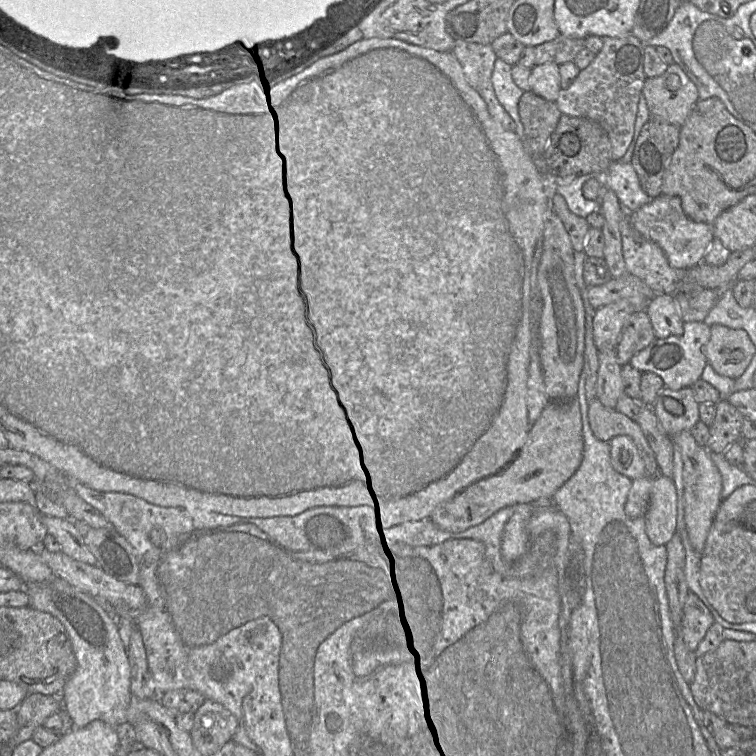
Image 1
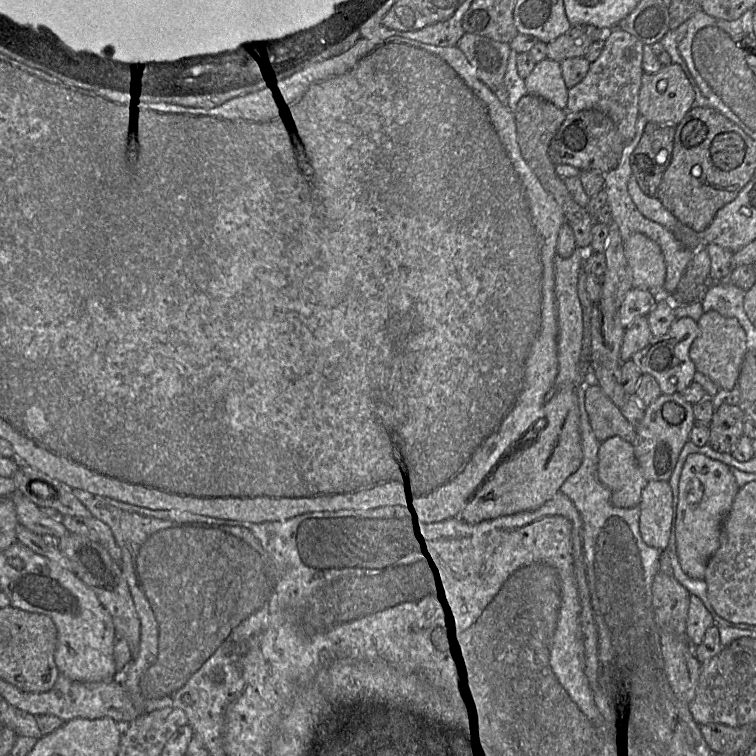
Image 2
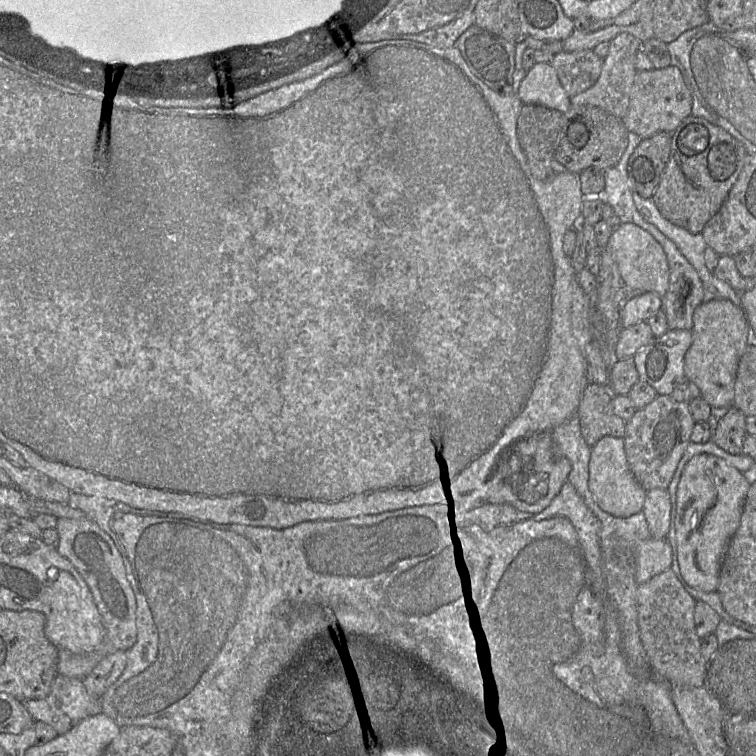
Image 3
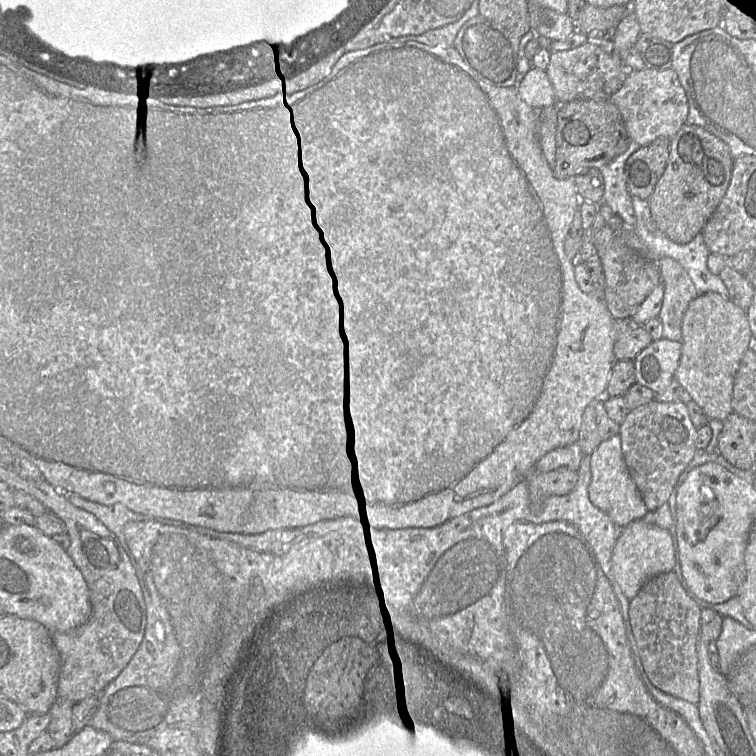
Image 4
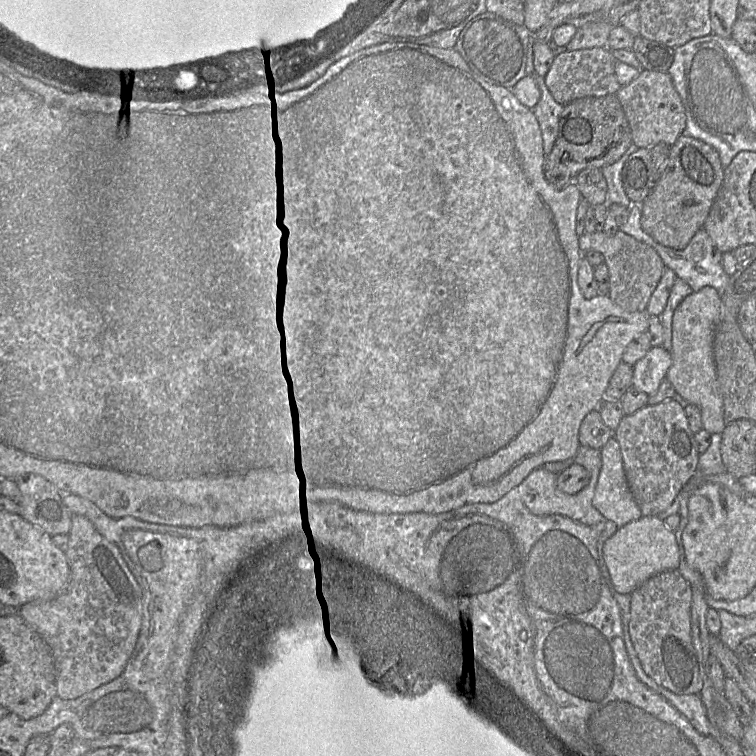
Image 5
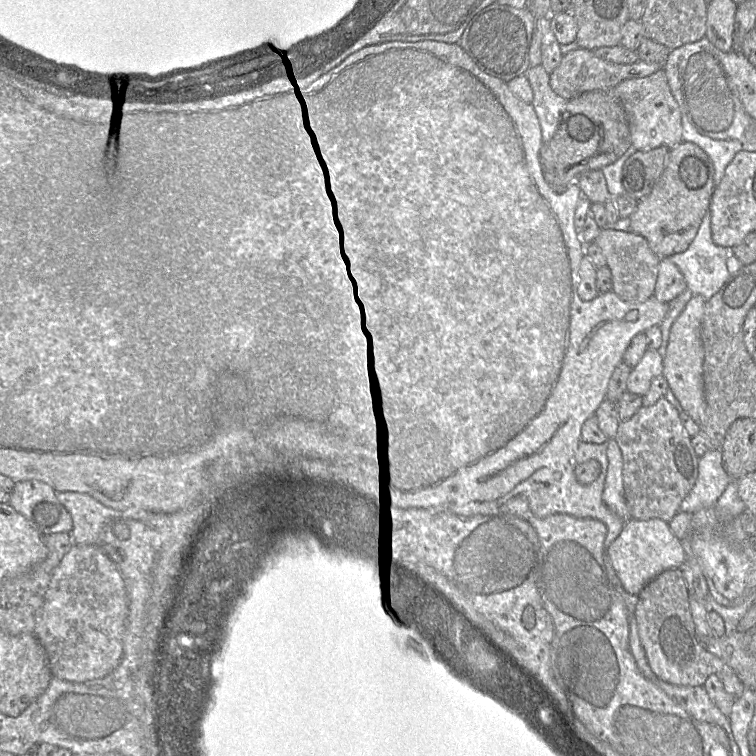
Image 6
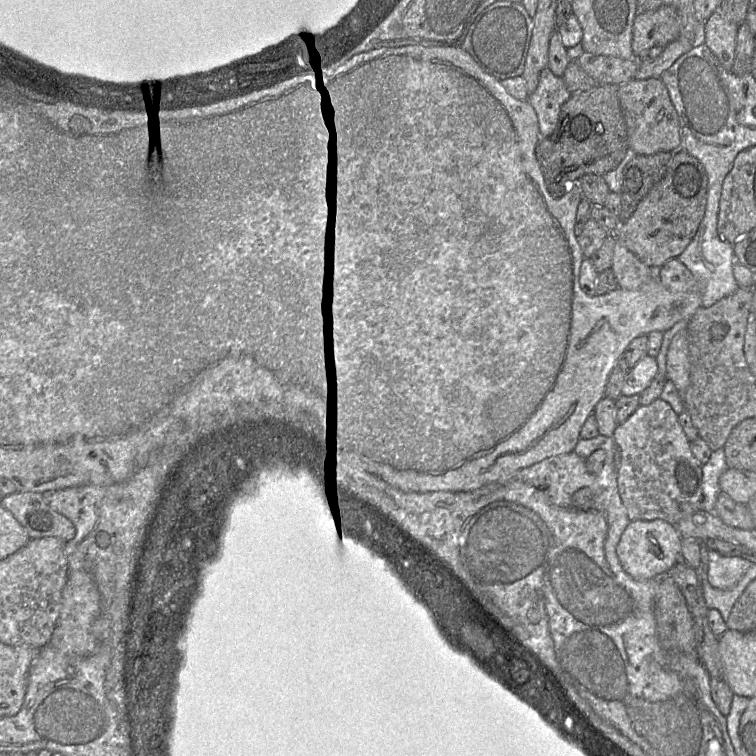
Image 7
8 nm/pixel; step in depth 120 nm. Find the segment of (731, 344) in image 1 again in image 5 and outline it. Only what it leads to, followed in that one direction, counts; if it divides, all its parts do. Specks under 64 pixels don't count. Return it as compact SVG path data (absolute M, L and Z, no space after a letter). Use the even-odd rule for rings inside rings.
M704 287L687 296L677 307L672 325L672 365L666 379L688 403L700 409L703 428L710 434L722 435L727 424L724 419L724 403L719 389L713 352L721 304L721 294L713 287Z

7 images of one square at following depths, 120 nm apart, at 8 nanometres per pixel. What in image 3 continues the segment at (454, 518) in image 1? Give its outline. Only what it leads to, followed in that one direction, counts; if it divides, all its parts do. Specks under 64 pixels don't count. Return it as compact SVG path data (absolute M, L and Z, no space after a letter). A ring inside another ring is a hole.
M552 430L533 434L507 449L488 481L486 503L509 504L521 512L537 514L549 506L567 481L572 465L554 453Z

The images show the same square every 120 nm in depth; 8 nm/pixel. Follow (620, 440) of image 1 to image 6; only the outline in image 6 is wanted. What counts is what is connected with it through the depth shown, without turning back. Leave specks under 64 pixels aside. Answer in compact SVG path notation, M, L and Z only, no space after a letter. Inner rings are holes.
M615 439L607 441L608 469L602 494L604 504L625 522L631 519L623 488L623 456Z

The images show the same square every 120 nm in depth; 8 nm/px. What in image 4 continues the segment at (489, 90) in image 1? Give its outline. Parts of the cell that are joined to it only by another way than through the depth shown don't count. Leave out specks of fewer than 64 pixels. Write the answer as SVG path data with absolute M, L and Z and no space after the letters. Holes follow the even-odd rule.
M476 15L459 30L453 47L463 60L497 87L513 87L518 74L518 49L520 38L499 24Z

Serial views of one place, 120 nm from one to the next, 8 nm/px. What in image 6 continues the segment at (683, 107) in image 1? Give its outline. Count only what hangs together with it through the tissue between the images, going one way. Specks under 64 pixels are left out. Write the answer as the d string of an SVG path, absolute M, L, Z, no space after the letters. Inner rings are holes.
M662 68L643 78L626 79L613 89L626 113L631 144L636 150L650 150L660 146L673 148L683 141L681 112Z

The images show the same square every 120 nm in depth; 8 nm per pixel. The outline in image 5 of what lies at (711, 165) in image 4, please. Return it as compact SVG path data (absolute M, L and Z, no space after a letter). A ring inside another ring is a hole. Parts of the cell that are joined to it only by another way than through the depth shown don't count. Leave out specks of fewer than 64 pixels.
M681 134L670 146L669 156L660 179L641 205L641 227L656 242L676 250L684 249L695 233L703 228L724 178L725 168L718 152L706 142Z

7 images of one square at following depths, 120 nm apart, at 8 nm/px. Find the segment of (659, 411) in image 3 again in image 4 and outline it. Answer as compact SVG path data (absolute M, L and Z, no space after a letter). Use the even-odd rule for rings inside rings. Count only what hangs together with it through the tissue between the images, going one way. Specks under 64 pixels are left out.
M654 398L630 411L621 423L619 435L623 458L648 512L667 503L680 475L697 451L696 433L687 404L681 401L658 402Z

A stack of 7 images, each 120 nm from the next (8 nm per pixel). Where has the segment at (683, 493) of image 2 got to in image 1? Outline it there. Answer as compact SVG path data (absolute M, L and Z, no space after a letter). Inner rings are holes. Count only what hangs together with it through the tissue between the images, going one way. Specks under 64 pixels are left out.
M690 431L680 432L672 438L672 442L680 451L683 460L684 520L687 536L693 549L701 554L713 519L723 501L721 474L710 459L709 451L697 444Z

